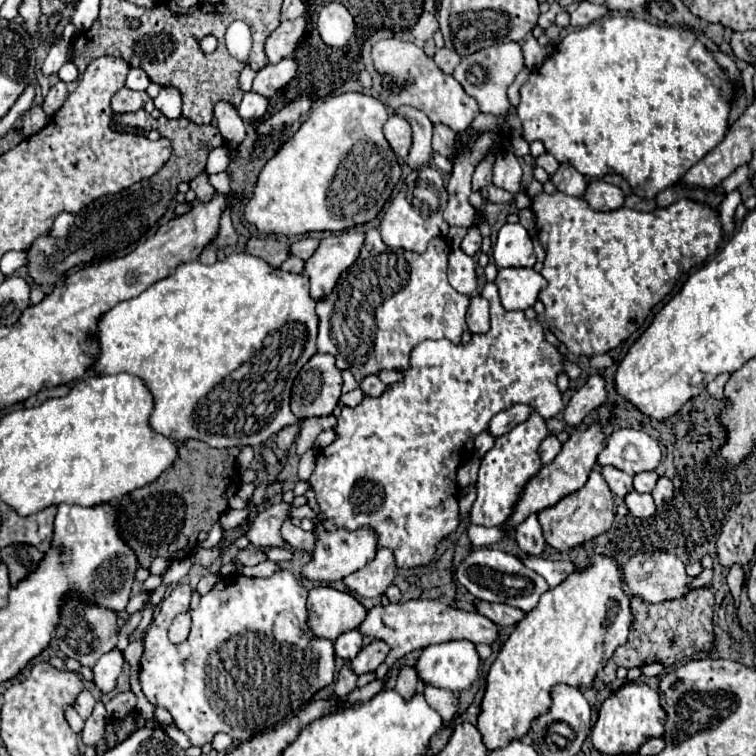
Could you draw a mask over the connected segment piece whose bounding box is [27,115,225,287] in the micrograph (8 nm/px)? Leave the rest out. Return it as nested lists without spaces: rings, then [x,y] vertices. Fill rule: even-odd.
[[[163,115],[157,119],[157,123],[157,131],[163,137],[171,139],[173,145],[173,155],[169,157],[169,161],[149,181],[139,181],[121,191],[119,195],[123,197],[109,195],[89,203],[89,207],[75,215],[75,223],[65,237],[53,237],[51,233],[37,237],[27,249],[27,273],[35,285],[53,285],[57,283],[57,279],[63,279],[63,275],[75,265],[111,261],[131,253],[139,243],[147,239],[149,223],[153,227],[165,215],[165,209],[177,193],[177,185],[181,181],[191,181],[199,173],[203,173],[211,149],[225,143],[215,125],[195,125],[185,117],[167,119]]]

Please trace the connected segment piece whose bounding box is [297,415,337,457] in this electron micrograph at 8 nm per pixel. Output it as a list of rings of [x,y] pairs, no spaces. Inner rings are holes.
[[[333,415],[305,419],[303,421],[303,427],[301,427],[301,433],[299,433],[299,439],[297,439],[297,455],[301,457],[307,449],[313,447],[313,441],[319,435],[319,431],[329,429],[329,427],[335,427],[335,425],[337,425],[337,419]]]

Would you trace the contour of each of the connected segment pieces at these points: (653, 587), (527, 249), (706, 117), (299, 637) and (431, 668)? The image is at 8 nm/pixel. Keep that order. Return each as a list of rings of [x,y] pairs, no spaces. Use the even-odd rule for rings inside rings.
[[[655,551],[655,553],[639,553],[639,555],[631,557],[623,565],[623,579],[625,579],[627,591],[631,591],[631,595],[639,595],[641,599],[647,599],[649,603],[661,603],[661,601],[685,597],[691,591],[691,585],[697,577],[691,577],[687,573],[685,563],[677,555],[665,553],[665,551]]]
[[[505,223],[493,245],[493,259],[497,267],[533,267],[535,253],[529,233],[519,223]]]
[[[607,15],[599,21],[593,21],[591,25],[583,29],[569,31],[555,45],[555,51],[551,53],[551,57],[547,57],[545,63],[529,75],[529,81],[521,87],[521,103],[519,103],[519,119],[523,121],[523,139],[527,143],[539,139],[545,145],[547,153],[551,153],[559,163],[571,163],[585,177],[589,175],[589,177],[599,179],[605,173],[619,173],[629,181],[635,195],[653,199],[659,191],[663,191],[663,187],[677,183],[687,173],[687,169],[697,165],[711,149],[715,149],[723,141],[725,129],[727,129],[727,117],[731,109],[731,99],[733,99],[733,93],[723,91],[725,85],[727,85],[727,73],[717,65],[717,61],[711,57],[711,53],[707,51],[703,41],[697,39],[695,33],[687,29],[653,25],[645,19],[629,17],[629,15]]]
[[[279,571],[269,579],[231,575],[223,577],[207,595],[201,597],[199,607],[191,611],[191,587],[187,583],[177,585],[157,607],[153,623],[147,627],[143,641],[145,651],[141,657],[139,681],[145,697],[153,705],[165,707],[175,725],[191,739],[193,745],[201,747],[211,743],[213,737],[223,731],[237,741],[247,741],[255,733],[273,729],[285,717],[295,715],[311,697],[323,687],[333,683],[335,673],[335,649],[325,637],[317,637],[307,621],[307,589],[299,585],[293,573]],[[191,611],[191,633],[189,637],[173,645],[167,639],[167,627],[179,613]]]
[[[447,641],[423,649],[415,669],[425,683],[463,691],[479,677],[479,653],[471,641]]]

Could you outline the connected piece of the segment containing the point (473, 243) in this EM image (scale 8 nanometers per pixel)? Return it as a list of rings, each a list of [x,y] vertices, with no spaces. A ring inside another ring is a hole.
[[[471,227],[469,233],[465,235],[463,243],[461,243],[461,249],[463,249],[467,255],[475,255],[475,253],[479,251],[479,247],[481,247],[481,233],[479,233],[479,229]]]

